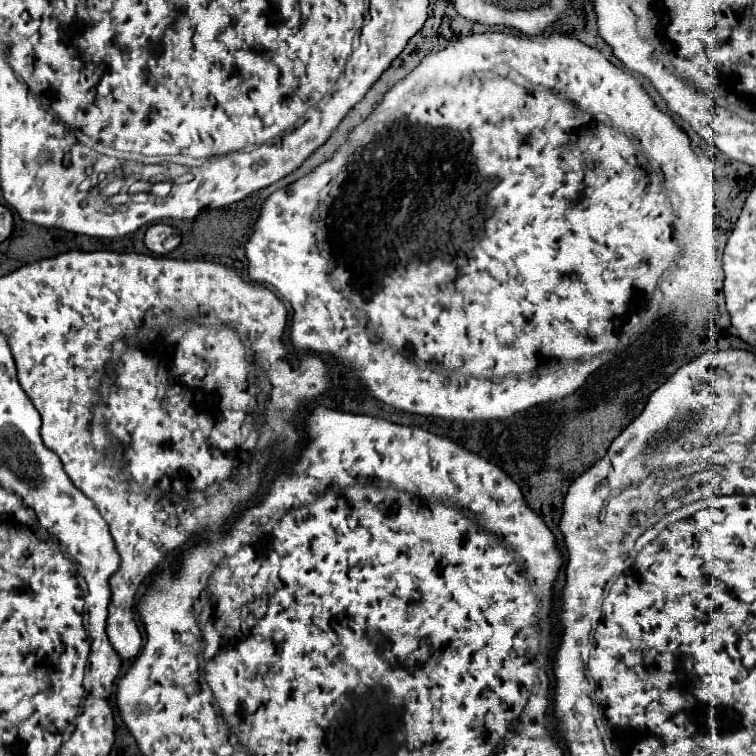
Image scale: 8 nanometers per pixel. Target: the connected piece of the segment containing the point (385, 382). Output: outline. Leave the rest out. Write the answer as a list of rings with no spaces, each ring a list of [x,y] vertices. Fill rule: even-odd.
[[[553,31],[533,36],[533,38],[513,36],[503,32],[473,34],[457,42],[435,52],[435,58],[427,56],[425,62],[421,62],[407,78],[397,82],[383,96],[383,102],[357,128],[353,128],[353,132],[347,132],[345,144],[337,148],[333,158],[327,158],[325,162],[317,164],[315,170],[309,170],[307,174],[304,174],[305,176],[273,192],[261,208],[261,214],[255,224],[255,232],[245,244],[245,254],[249,260],[249,278],[253,282],[271,284],[275,292],[281,296],[281,300],[291,304],[293,318],[291,318],[289,342],[295,350],[317,354],[332,365],[335,361],[338,365],[345,366],[343,375],[347,371],[351,378],[359,382],[371,396],[375,396],[383,404],[393,406],[397,410],[421,414],[421,416],[435,416],[441,420],[459,420],[459,422],[505,420],[531,406],[559,402],[561,398],[577,392],[585,384],[587,376],[593,370],[597,370],[597,366],[603,366],[605,362],[615,357],[614,354],[609,353],[617,348],[619,336],[621,332],[625,332],[623,330],[625,320],[629,324],[631,322],[652,323],[658,311],[669,306],[673,300],[677,302],[677,306],[675,310],[667,314],[673,314],[677,310],[689,310],[689,312],[703,312],[705,316],[709,310],[719,310],[721,302],[725,304],[722,252],[746,198],[737,202],[732,202],[731,196],[727,200],[719,200],[721,186],[738,186],[735,179],[731,180],[731,184],[720,184],[716,161],[719,152],[713,153],[714,147],[710,146],[710,155],[697,156],[693,152],[687,134],[683,134],[683,130],[673,122],[669,114],[661,112],[655,106],[653,98],[645,92],[645,88],[629,72],[613,66],[609,60],[605,60],[601,52],[583,44],[581,40]],[[427,62],[433,62],[437,68],[441,68],[443,72],[439,74],[443,74],[443,78],[439,78],[435,70],[427,74],[427,70],[423,70]],[[699,166],[703,166],[703,178],[705,178],[705,172],[707,176],[709,174],[713,176],[717,186],[717,196],[715,196],[713,180],[709,180],[707,186],[703,182],[703,188],[675,188],[675,194],[671,194],[665,188],[665,174],[691,174],[691,170],[699,170]],[[323,197],[325,197],[327,212],[324,216],[323,208],[320,208],[319,216],[323,214],[325,222],[329,222],[327,226],[351,230],[351,232],[341,232],[345,234],[345,266],[336,266],[332,272],[327,268],[325,258],[321,256],[321,253],[319,254],[317,240],[315,240],[315,225],[320,221],[313,220],[313,215],[317,215],[317,204],[321,207],[320,202]],[[701,216],[703,216],[703,222],[715,224],[713,232],[717,232],[717,246],[705,244],[703,240],[703,246],[697,246],[697,250],[691,252],[691,256],[687,256],[691,242],[695,242],[695,236],[701,228],[699,224],[703,224]],[[691,258],[697,260],[695,268],[699,268],[695,274],[695,280],[689,274],[691,262],[693,262]]]

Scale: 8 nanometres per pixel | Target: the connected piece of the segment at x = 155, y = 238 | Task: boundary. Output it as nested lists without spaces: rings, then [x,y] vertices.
[[[153,224],[147,228],[145,246],[157,256],[167,256],[169,252],[173,252],[179,246],[179,242],[181,242],[181,234],[173,226]]]

